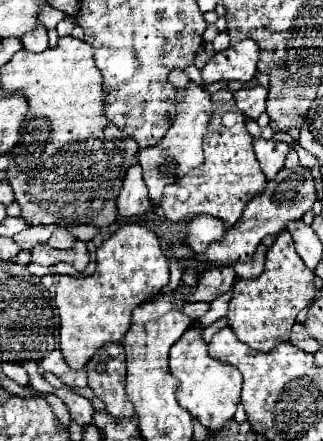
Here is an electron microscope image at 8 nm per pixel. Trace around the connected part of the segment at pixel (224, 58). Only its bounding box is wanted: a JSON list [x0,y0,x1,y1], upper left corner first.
[201,38,259,84]

